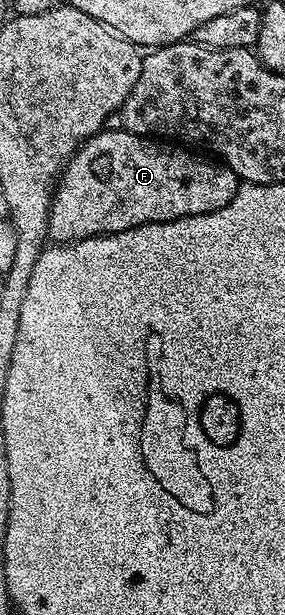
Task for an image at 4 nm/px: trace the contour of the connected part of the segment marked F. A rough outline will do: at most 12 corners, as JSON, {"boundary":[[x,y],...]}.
{"boundary":[[102,131],[55,186],[74,244],[229,206],[239,176],[175,142]]}

